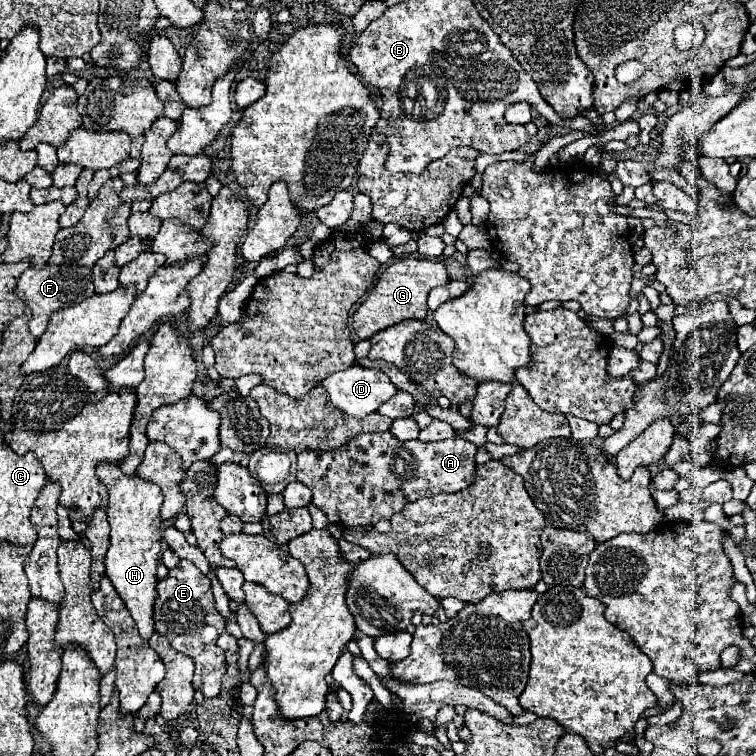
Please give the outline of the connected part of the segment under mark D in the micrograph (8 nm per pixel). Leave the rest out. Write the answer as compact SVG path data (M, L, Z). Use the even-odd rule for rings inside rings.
M355 364L347 370L333 372L321 386L329 392L331 402L339 410L355 418L373 414L397 392L385 372L377 368L359 368Z

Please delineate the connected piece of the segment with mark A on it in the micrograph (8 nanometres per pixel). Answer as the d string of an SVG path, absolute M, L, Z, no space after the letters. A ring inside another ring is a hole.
M375 432L355 436L355 440L351 440L343 452L301 452L297 458L297 480L313 490L313 504L325 512L329 522L345 528L375 526L379 520L389 520L413 500L469 488L475 480L475 454L477 446L459 436L443 442L401 442L395 440L391 432Z

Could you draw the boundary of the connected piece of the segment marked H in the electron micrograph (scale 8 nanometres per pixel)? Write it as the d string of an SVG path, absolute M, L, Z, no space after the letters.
M101 460L97 464L97 476L109 490L109 504L105 512L111 526L111 546L105 556L105 574L109 576L129 614L133 616L139 634L149 640L153 634L153 600L157 592L155 572L163 534L163 520L159 516L163 494L157 484L147 482L137 474L123 474L119 462Z

